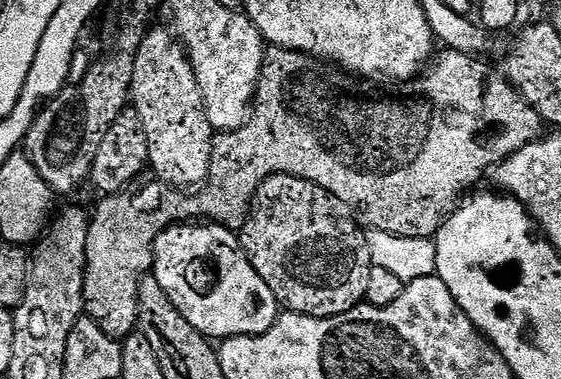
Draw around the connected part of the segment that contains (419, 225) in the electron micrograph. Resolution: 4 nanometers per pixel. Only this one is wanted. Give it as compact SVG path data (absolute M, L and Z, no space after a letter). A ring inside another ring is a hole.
M271 46L264 58L262 58L262 72L258 78L258 90L254 92L253 107L249 119L240 129L215 134L214 156L210 162L210 176L206 179L204 185L187 193L185 190L171 187L169 183L153 181L154 183L144 184L139 191L131 190L129 193L107 195L101 200L103 203L95 211L92 211L90 228L88 229L88 245L86 246L86 272L84 273L85 314L92 321L96 321L96 325L100 325L100 329L104 329L104 333L108 333L116 340L121 341L127 335L135 334L138 327L138 290L142 284L142 278L151 274L154 270L154 242L156 237L160 233L164 233L166 227L179 221L213 221L219 223L222 227L227 227L232 232L241 232L242 227L246 224L246 218L250 216L254 200L258 198L259 185L273 175L291 175L297 179L315 183L320 189L332 192L340 201L344 201L344 205L350 207L363 228L392 233L400 237L434 239L438 230L446 224L447 219L458 210L464 196L473 192L477 188L474 186L485 175L487 178L491 169L497 167L503 159L508 158L512 153L524 149L524 145L535 143L537 139L543 138L543 135L544 124L536 113L536 109L532 109L532 105L528 105L528 101L524 101L522 94L515 91L514 86L510 84L509 79L499 68L497 71L496 68L489 67L482 60L482 57L442 49L437 52L433 62L421 73L415 75L414 78L405 81L379 82L374 77L359 77L353 73L336 69L334 64L323 62L323 60L317 59L315 55L306 55L302 51L293 51L287 47Z

